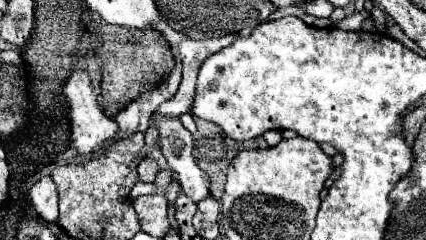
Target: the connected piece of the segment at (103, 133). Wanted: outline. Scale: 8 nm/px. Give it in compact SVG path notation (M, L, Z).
M75 70L69 80L63 84L63 94L61 94L63 102L67 104L69 108L69 118L71 118L71 148L75 148L81 156L89 156L93 150L101 148L101 144L109 142L113 136L115 136L115 130L117 130L117 122L109 116L103 114L103 110L99 108L97 104L97 98L93 94L93 88L91 88L91 80L89 80L89 74L85 70Z

